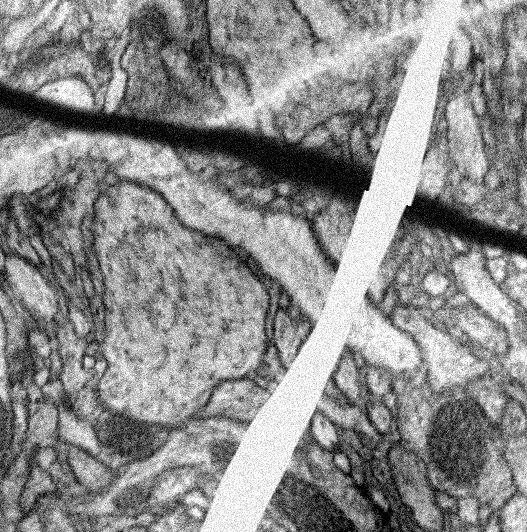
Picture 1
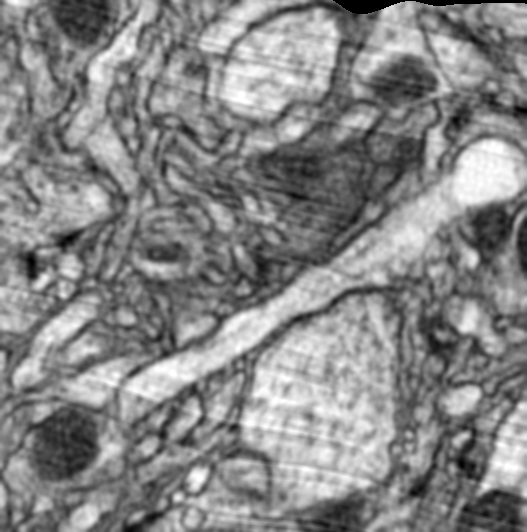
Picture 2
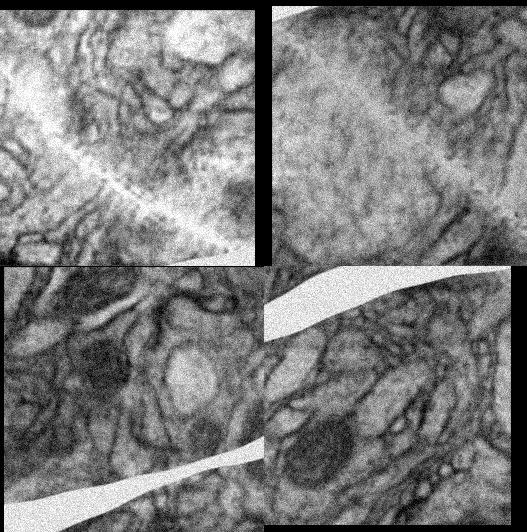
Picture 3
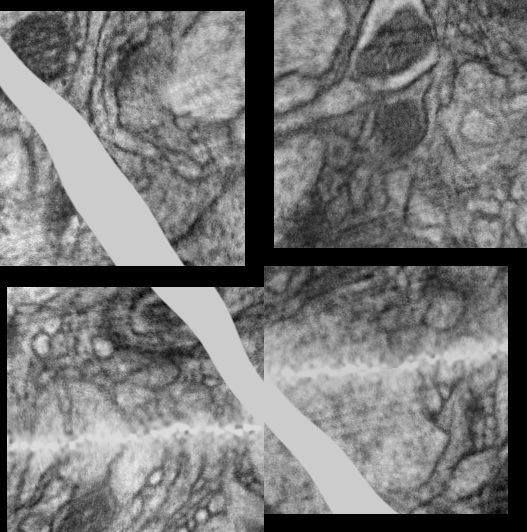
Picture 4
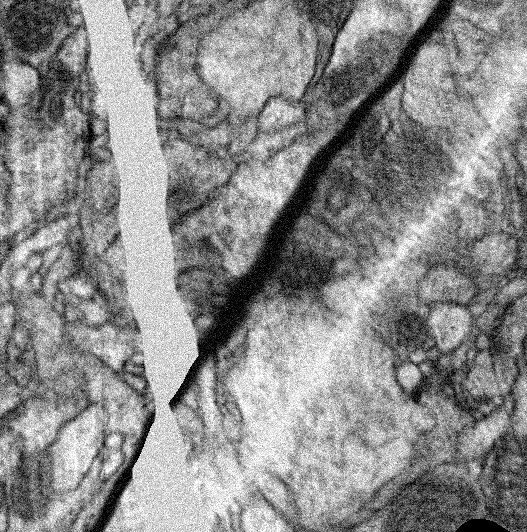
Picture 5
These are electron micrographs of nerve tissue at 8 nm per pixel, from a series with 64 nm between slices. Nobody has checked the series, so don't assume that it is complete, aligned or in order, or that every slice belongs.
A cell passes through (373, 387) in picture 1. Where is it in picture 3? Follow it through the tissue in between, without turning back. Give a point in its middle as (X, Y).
(415, 413)

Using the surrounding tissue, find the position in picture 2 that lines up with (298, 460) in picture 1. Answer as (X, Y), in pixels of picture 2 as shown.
(216, 512)

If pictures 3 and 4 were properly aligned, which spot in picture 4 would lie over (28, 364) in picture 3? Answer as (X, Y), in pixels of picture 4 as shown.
(335, 123)

